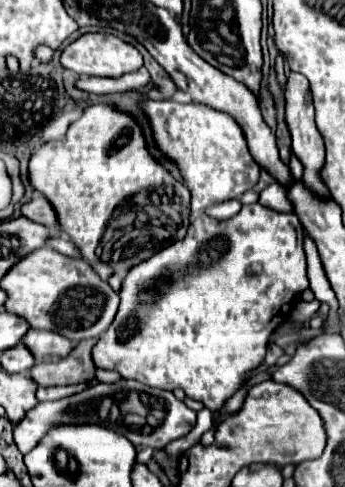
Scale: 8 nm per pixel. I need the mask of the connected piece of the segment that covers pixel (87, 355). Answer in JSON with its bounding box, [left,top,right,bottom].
[31,340,97,386]

